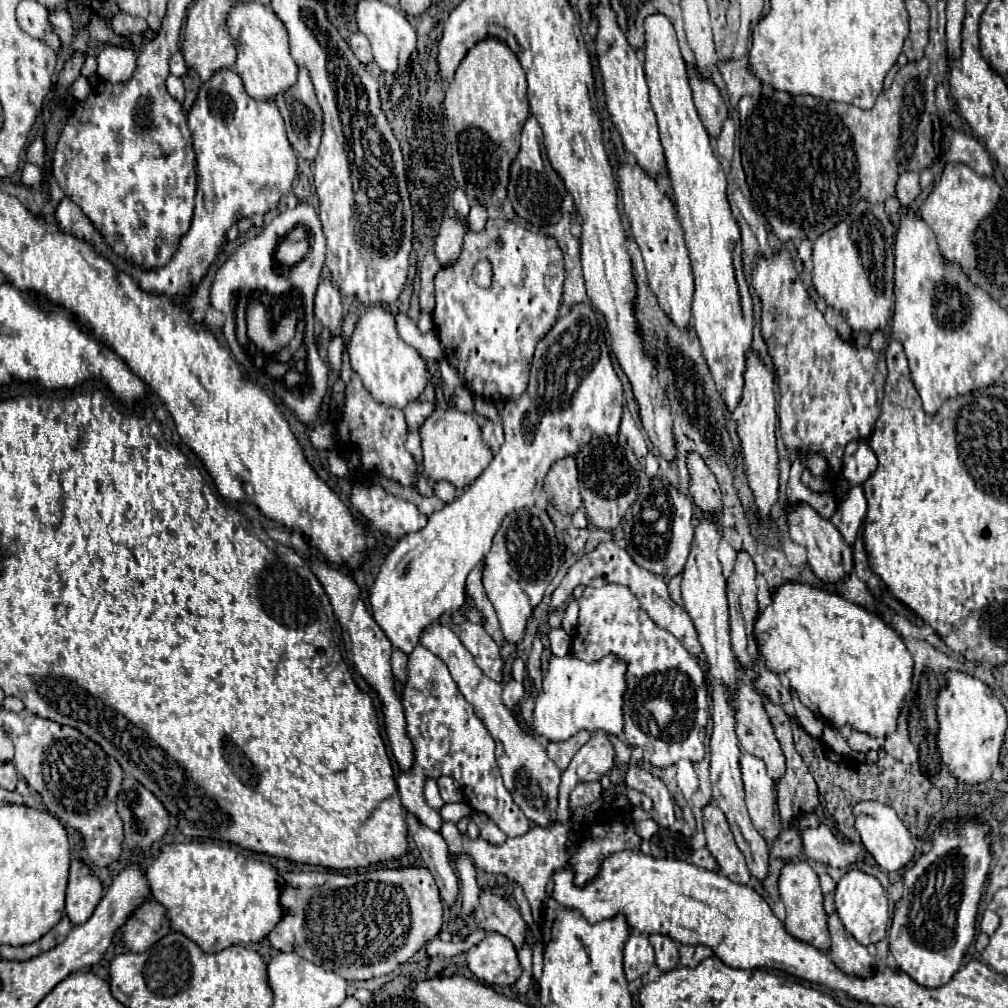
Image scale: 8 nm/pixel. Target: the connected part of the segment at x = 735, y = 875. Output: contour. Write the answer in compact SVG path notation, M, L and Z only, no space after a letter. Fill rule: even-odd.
M709 802L707 806L703 806L703 828L707 838L707 848L717 858L721 874L725 874L729 880L737 884L747 884L751 874L747 870L745 856L737 848L729 822L723 810L715 802Z

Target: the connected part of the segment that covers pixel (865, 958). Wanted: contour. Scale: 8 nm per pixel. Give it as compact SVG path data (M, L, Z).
M835 912L827 916L827 926L831 934L831 948L827 954L833 960L833 964L841 968L845 974L871 976L875 956L871 956L865 946L861 946L849 932L845 932Z

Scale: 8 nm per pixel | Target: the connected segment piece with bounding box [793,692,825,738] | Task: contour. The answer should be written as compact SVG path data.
M793 692L793 706L795 706L795 716L797 716L799 724L803 726L803 730L809 732L813 738L821 738L821 730L825 728L825 722L823 722L821 718L817 718L811 710L807 710L807 708L799 702L799 698L795 696L795 692Z

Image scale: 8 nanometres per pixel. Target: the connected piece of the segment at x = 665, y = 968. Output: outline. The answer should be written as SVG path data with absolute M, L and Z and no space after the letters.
M651 934L649 942L655 948L655 962L661 972L669 972L679 964L679 946L675 940L663 934Z

